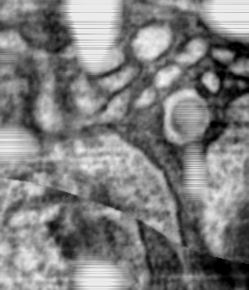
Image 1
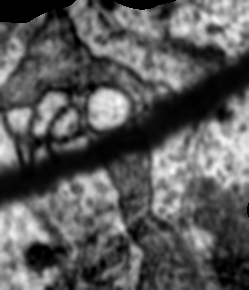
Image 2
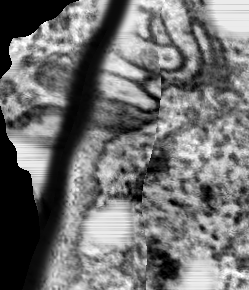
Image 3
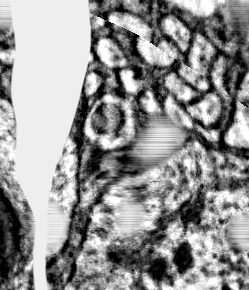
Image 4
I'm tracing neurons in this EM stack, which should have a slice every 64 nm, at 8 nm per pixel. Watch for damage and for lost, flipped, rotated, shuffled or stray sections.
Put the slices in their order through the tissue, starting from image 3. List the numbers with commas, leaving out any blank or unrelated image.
3, 4, 1, 2

